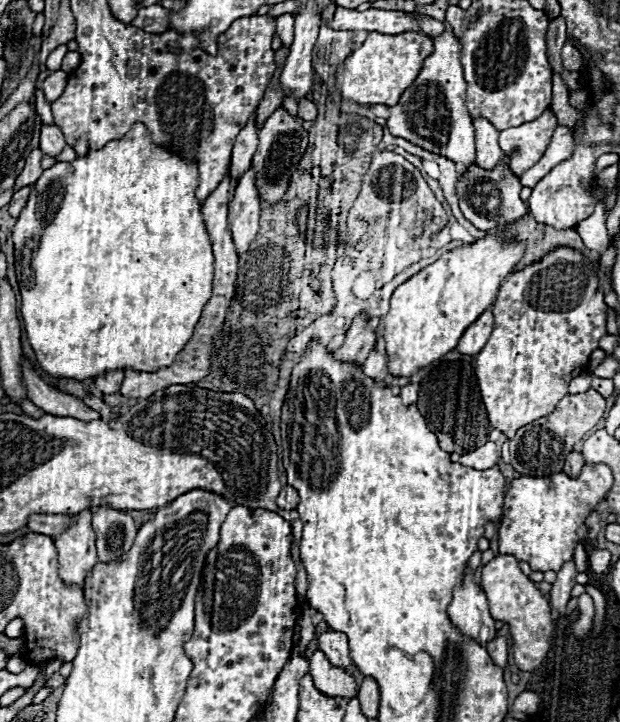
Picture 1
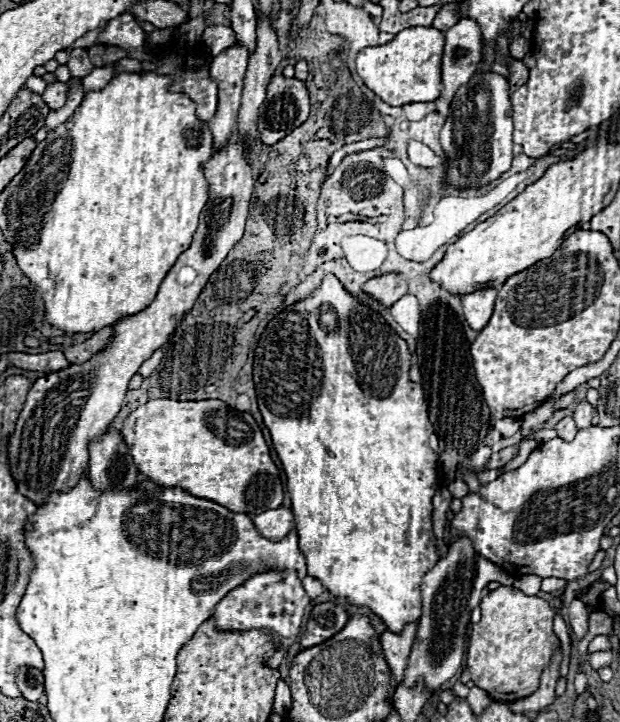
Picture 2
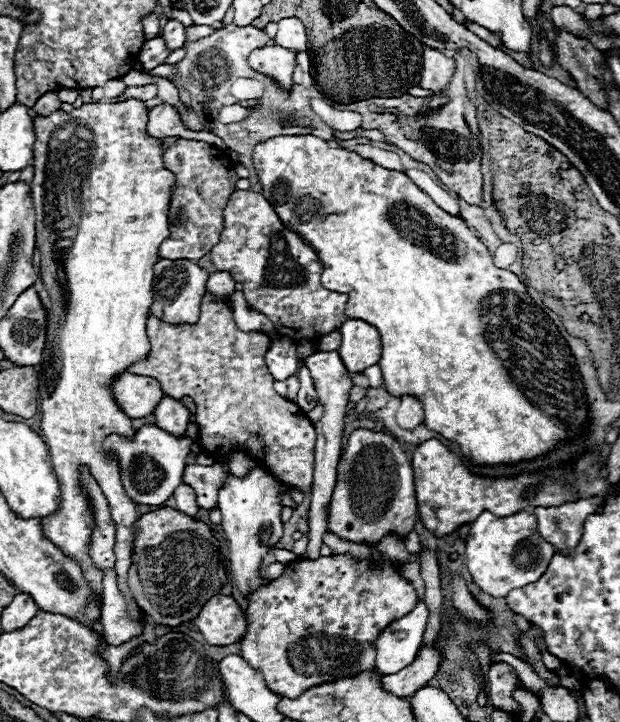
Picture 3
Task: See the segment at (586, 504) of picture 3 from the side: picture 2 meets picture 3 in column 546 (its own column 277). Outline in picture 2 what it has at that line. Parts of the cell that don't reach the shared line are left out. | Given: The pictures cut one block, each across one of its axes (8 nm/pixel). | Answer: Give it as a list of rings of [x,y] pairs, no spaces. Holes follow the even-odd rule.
[[[284,506],[274,508],[274,510],[266,510],[258,516],[254,516],[254,526],[268,540],[282,540],[286,534],[296,530],[292,510],[284,508]]]

